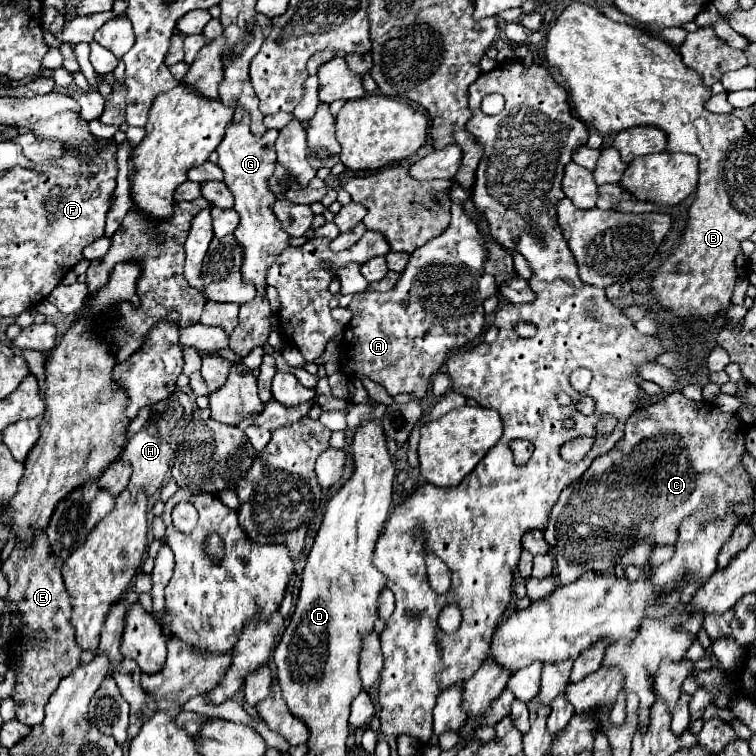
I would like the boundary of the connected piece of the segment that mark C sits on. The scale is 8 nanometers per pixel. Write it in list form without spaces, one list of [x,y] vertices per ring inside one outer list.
[[[676,391],[664,401],[634,411],[626,421],[626,429],[618,447],[598,457],[598,461],[606,461],[606,469],[602,469],[602,473],[592,473],[592,469],[588,469],[576,483],[560,493],[560,499],[550,511],[544,537],[550,543],[550,555],[558,563],[560,585],[576,581],[584,571],[608,573],[616,567],[620,555],[636,541],[674,545],[680,521],[696,511],[704,511],[708,517],[720,517],[726,511],[726,503],[732,501],[736,503],[736,513],[744,519],[752,515],[754,501],[748,489],[748,475],[740,463],[746,427],[736,413],[724,413],[708,401],[700,405]]]

